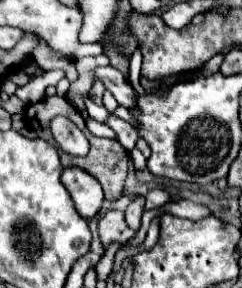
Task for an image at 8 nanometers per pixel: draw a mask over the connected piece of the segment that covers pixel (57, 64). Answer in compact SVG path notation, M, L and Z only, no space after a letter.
M38 37L38 46L34 51L34 60L45 71L53 69L62 69L65 71L65 76L69 81L75 81L78 78L78 73L75 68L75 62L67 57L56 58L51 56L51 49L45 40Z

